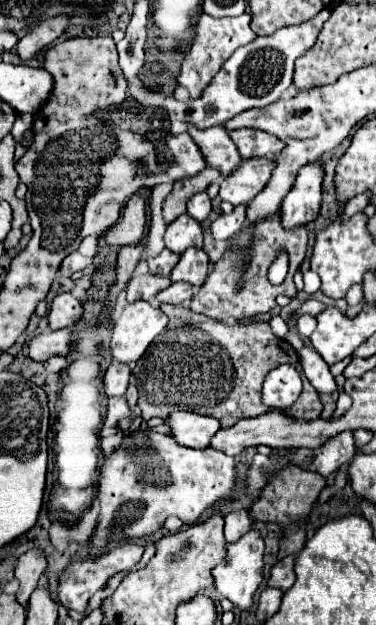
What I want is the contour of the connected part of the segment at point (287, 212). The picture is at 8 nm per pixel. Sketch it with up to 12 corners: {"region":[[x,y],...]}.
{"region":[[321,161],[307,163],[281,203],[283,227],[317,219]]}

